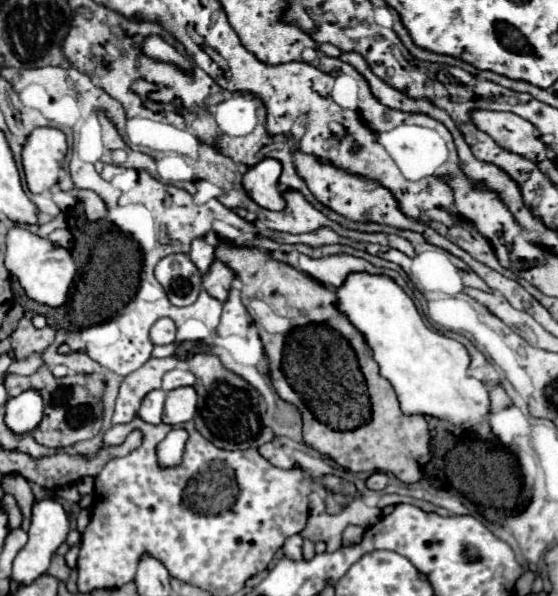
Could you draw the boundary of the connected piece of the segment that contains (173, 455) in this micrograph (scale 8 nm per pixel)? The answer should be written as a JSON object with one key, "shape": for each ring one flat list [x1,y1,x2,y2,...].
{"shape":[[173,429,157,447,157,455,159,455,159,463,161,467,173,467,181,461,183,455,183,447,185,447,185,439,187,439,187,431,183,429]]}

